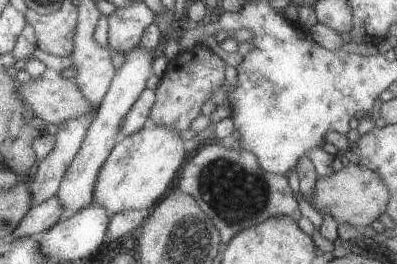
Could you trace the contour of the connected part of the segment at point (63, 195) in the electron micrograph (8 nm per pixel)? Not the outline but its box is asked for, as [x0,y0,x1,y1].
[57,47,160,222]

